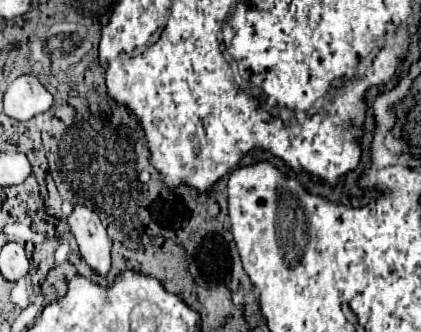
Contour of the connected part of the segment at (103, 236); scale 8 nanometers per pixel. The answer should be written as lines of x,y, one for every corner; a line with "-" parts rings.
76,206
68,216
68,224
86,264
92,268
92,272
106,278
110,272
112,246
98,214
86,206

